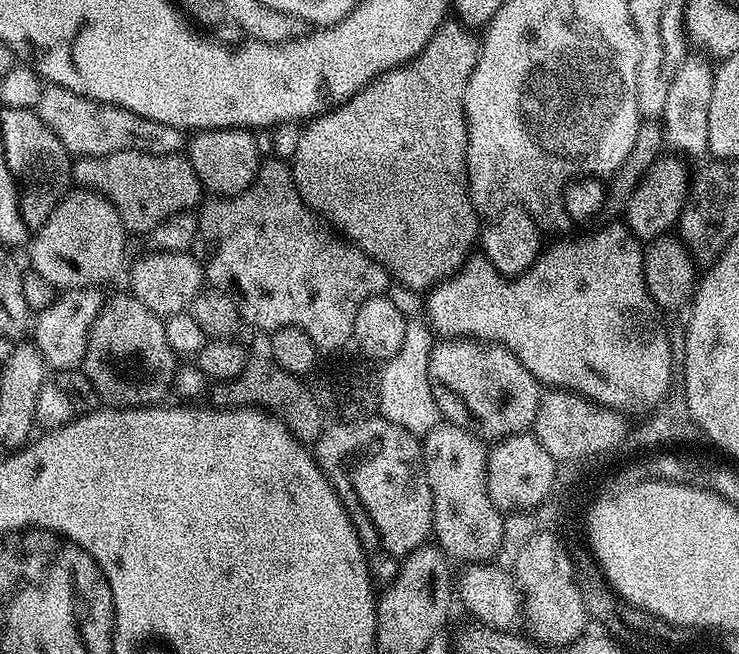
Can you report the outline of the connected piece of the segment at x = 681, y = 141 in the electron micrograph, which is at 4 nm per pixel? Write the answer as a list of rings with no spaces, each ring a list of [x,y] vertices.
[[[695,54],[689,55],[678,66],[678,74],[674,74],[674,86],[670,86],[670,95],[666,97],[666,110],[662,117],[664,130],[664,143],[673,153],[681,157],[705,155],[708,152],[708,139],[710,138],[710,94],[714,94],[713,65],[699,60]]]

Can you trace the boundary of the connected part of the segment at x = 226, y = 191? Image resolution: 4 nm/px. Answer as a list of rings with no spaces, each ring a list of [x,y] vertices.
[[[210,128],[200,130],[187,141],[186,158],[192,163],[201,189],[208,188],[217,197],[237,196],[254,182],[262,163],[260,148],[247,128]]]

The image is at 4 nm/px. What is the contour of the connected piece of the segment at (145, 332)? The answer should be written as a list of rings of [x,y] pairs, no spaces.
[[[131,294],[125,296],[109,295],[104,302],[104,308],[100,312],[99,318],[94,322],[94,326],[88,335],[86,342],[86,354],[82,371],[84,377],[94,386],[97,397],[104,400],[105,405],[113,409],[122,408],[146,408],[156,406],[165,395],[169,395],[172,387],[172,379],[178,367],[178,357],[170,350],[170,342],[166,342],[166,330],[164,320],[155,316],[138,298]]]

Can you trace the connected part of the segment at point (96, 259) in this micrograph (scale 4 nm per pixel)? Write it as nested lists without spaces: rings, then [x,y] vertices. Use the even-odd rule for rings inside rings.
[[[80,190],[77,193],[77,196],[65,195],[54,211],[48,215],[48,221],[36,231],[30,241],[31,271],[42,274],[42,278],[46,278],[46,282],[50,282],[58,290],[104,286],[104,283],[124,264],[126,229],[120,221],[116,208],[109,200],[91,190]]]

